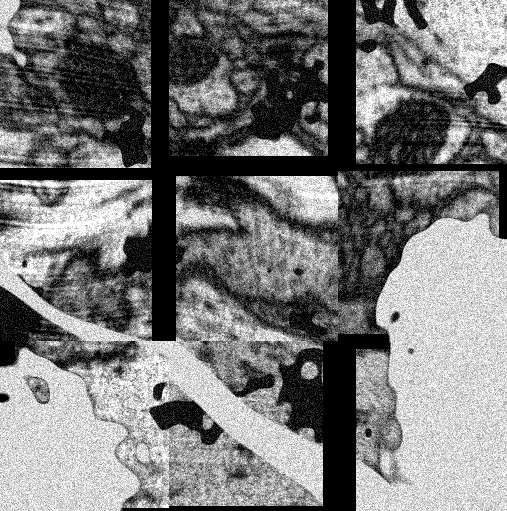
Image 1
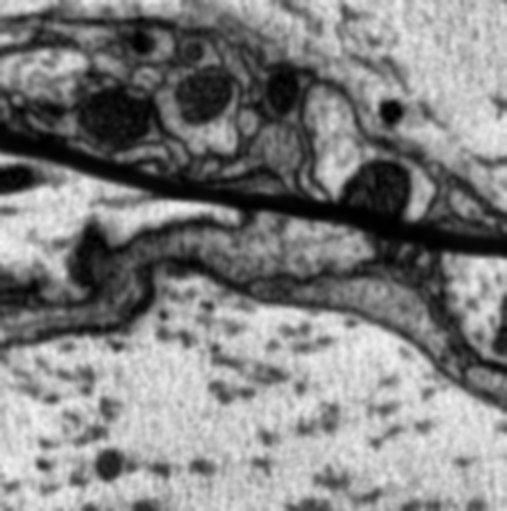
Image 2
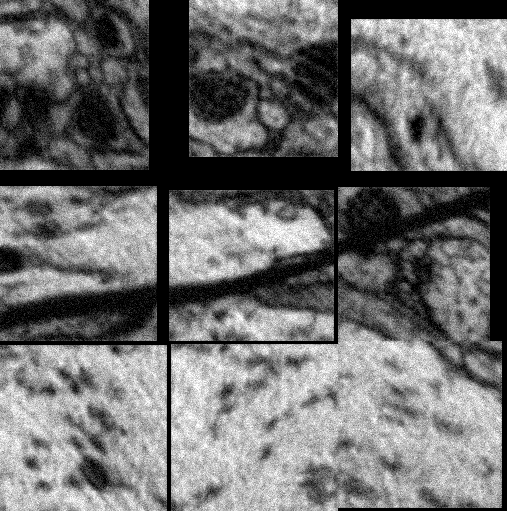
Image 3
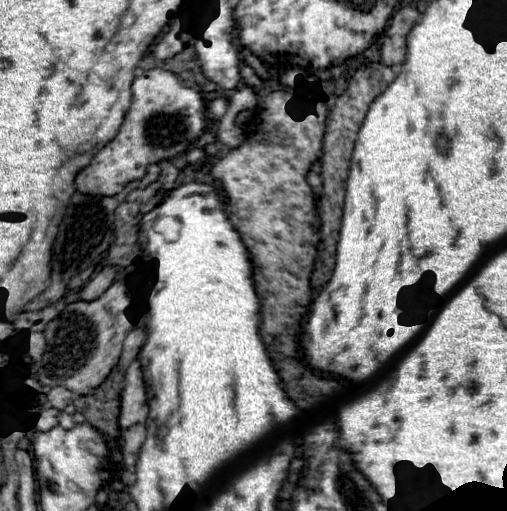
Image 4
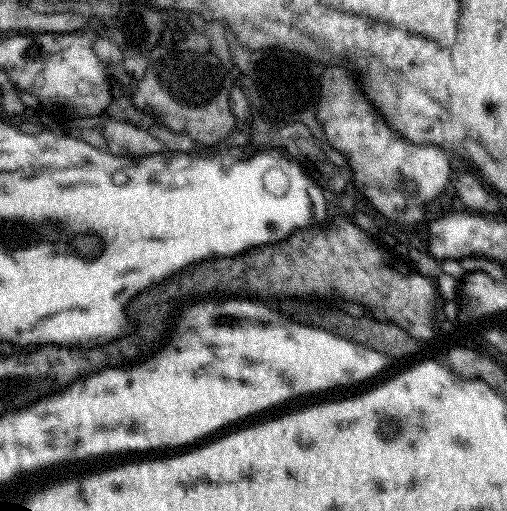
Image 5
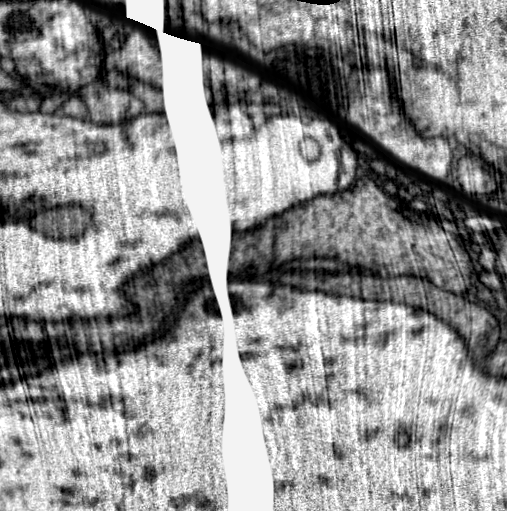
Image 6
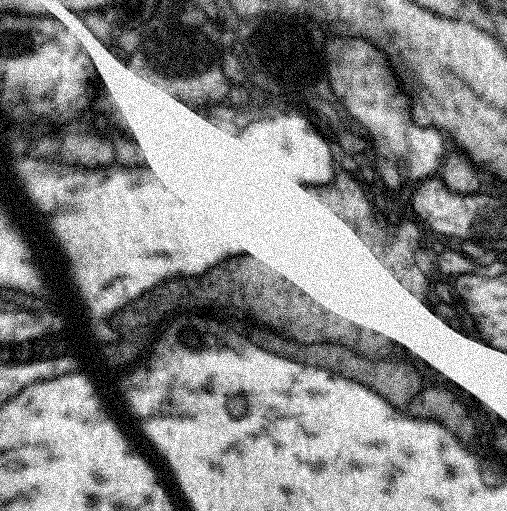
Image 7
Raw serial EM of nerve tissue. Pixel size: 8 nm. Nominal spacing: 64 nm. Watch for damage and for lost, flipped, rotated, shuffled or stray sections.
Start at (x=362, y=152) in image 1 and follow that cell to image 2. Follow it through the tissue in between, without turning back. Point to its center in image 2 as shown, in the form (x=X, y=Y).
(x=275, y=148)

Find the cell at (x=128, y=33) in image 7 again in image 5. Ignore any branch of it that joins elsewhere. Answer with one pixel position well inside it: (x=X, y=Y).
(x=136, y=66)

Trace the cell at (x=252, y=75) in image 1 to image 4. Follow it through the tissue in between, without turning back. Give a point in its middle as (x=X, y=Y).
(x=98, y=283)

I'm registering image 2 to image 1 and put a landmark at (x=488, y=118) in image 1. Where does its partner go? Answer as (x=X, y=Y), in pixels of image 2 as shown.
(x=455, y=179)

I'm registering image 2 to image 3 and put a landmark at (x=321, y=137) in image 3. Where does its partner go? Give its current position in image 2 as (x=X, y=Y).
(x=282, y=147)

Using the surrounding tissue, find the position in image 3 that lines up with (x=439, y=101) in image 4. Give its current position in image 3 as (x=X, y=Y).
(x=435, y=413)

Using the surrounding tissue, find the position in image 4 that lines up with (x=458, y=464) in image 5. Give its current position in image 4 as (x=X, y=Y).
(x=476, y=76)

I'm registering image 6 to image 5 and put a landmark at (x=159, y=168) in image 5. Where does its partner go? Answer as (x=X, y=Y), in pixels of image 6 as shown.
(x=139, y=133)

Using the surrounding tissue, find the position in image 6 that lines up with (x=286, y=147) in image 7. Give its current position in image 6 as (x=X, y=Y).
(x=307, y=152)

